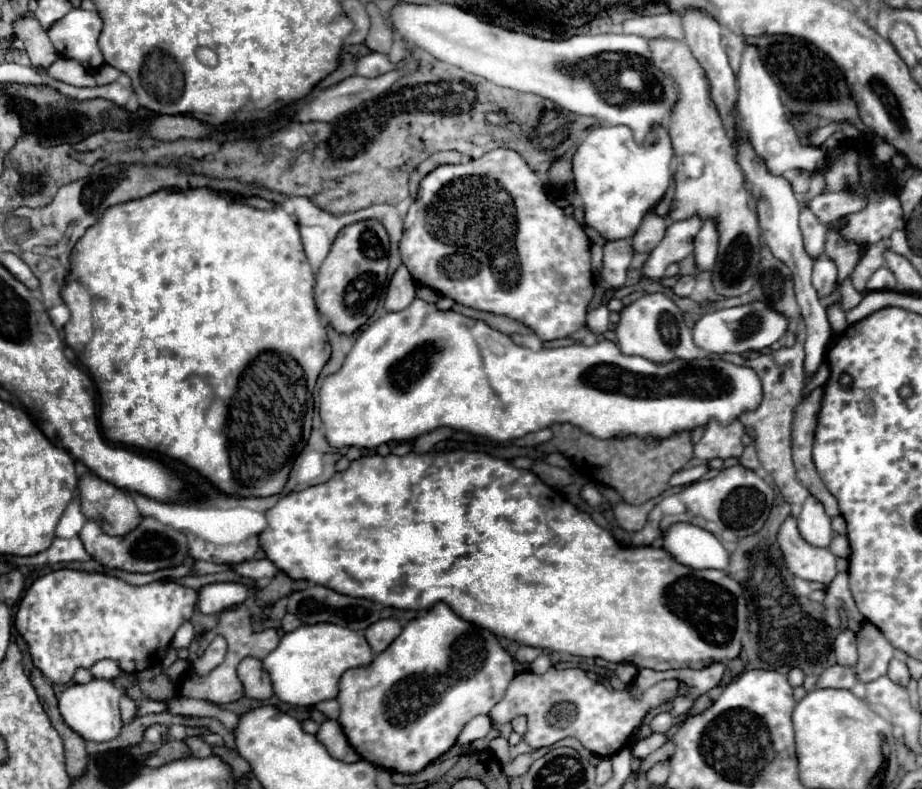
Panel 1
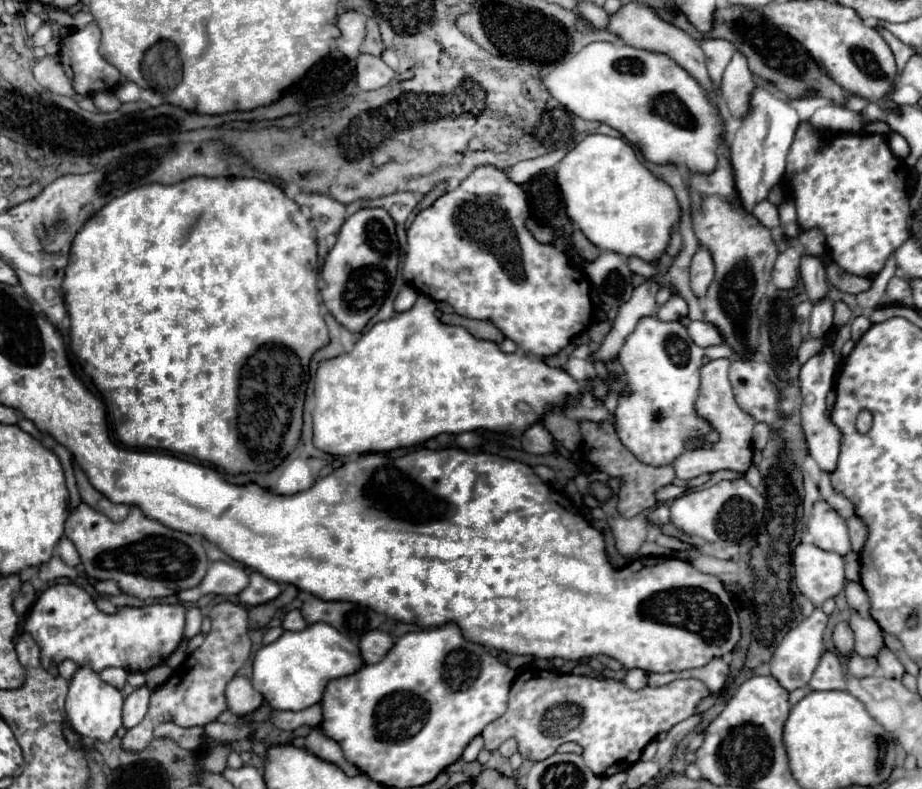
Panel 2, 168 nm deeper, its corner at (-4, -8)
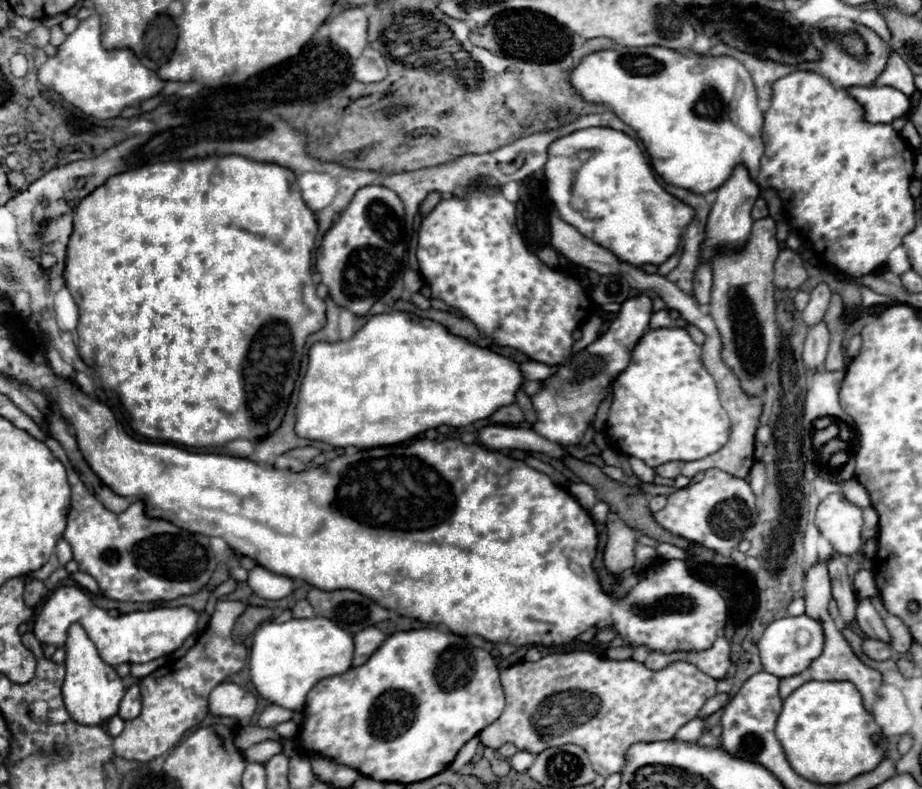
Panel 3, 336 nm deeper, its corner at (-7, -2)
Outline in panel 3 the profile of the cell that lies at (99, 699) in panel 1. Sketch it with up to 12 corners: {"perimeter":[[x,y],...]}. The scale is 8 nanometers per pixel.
{"perimeter":[[80,623],[64,651],[64,705],[82,725],[118,713],[122,679]]}

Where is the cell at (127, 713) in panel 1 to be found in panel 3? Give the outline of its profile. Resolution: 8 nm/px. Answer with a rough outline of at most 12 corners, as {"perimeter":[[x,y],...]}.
{"perimeter":[[138,685],[126,691],[120,701],[118,715],[124,721],[138,717],[140,689]]}

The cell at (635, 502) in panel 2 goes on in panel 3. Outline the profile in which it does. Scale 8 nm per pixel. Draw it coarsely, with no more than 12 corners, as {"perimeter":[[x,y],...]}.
{"perimeter":[[664,463],[658,477],[678,477],[682,463]]}

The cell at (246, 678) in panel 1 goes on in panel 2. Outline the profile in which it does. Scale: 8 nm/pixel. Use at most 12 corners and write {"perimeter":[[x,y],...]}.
{"perimeter":[[239,675],[227,685],[229,711],[253,713],[263,697],[251,679]]}

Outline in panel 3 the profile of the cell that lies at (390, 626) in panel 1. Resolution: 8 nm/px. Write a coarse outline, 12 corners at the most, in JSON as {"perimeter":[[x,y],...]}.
{"perimeter":[[376,627],[354,635],[352,667],[382,645],[386,635]]}

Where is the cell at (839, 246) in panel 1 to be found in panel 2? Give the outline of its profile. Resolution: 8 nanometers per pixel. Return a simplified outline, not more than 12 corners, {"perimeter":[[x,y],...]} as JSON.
{"perimeter":[[837,263],[827,265],[827,279],[839,291],[869,289],[871,279],[847,273]]}

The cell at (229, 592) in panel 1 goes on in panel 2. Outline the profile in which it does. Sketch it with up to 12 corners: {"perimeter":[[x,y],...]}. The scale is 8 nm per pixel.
{"perimeter":[[251,573],[251,583],[239,593],[239,603],[273,601],[281,587],[261,573]]}

